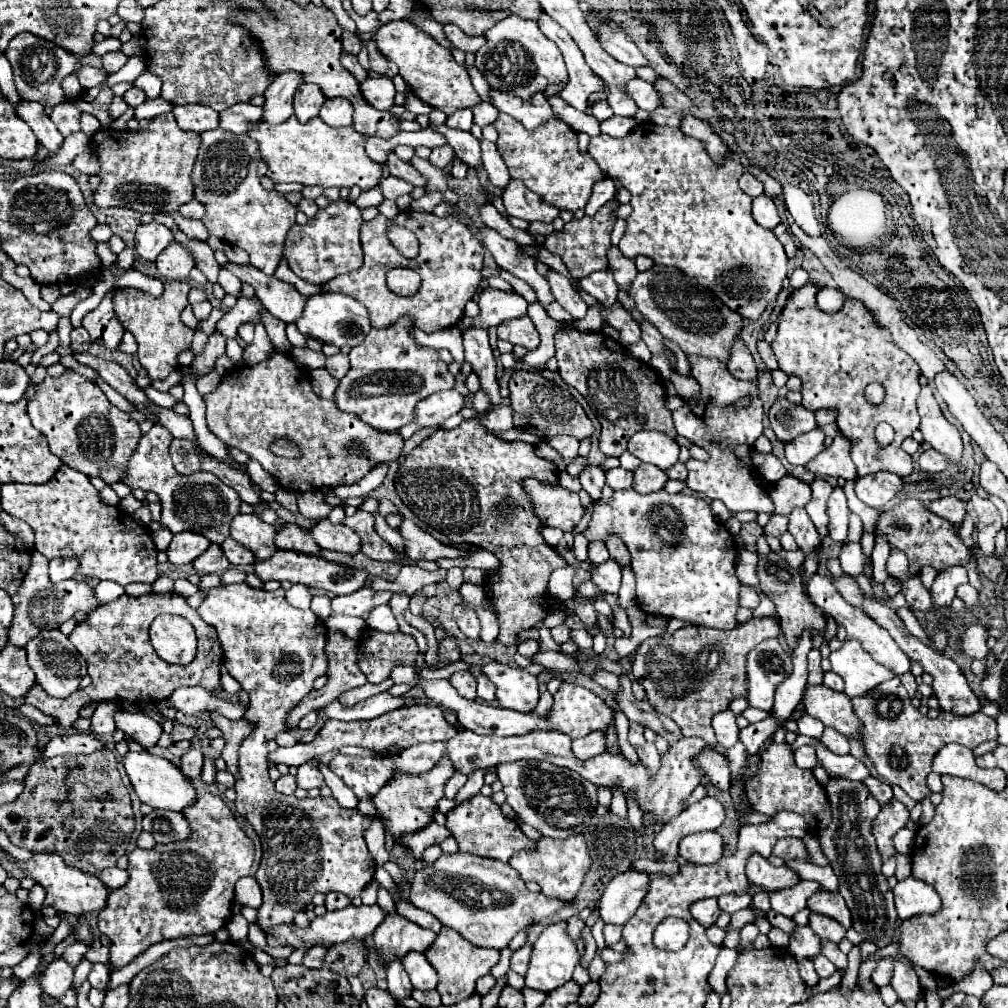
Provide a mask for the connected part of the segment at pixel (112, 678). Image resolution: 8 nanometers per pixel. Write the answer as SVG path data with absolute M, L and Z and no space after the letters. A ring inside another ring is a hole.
M151 592L145 596L137 596L137 598L123 594L119 600L111 604L97 606L97 610L93 610L85 622L77 624L69 640L75 644L79 654L87 660L93 688L89 686L81 688L69 698L59 700L59 698L49 698L49 694L45 694L45 690L41 690L41 686L35 684L33 690L25 698L27 704L33 704L41 712L55 716L57 724L61 724L63 728L71 728L71 724L79 718L81 706L89 702L129 700L135 704L145 704L145 702L167 700L169 694L177 688L177 684L197 684L211 692L221 686L219 668L223 660L223 650L219 646L217 634L213 626L201 620L201 616L177 592L167 592L167 594ZM175 612L179 612L179 616L185 616L193 624L197 632L197 640L199 640L197 656L187 666L175 666L175 664L167 664L165 660L161 660L155 654L151 640L149 640L149 626L155 620L155 616L175 614Z

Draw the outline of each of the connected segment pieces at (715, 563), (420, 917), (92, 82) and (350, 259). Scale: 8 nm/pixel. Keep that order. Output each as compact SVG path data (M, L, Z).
M633 488L615 490L609 502L595 502L589 526L585 530L587 542L605 542L611 534L619 536L631 554L631 568L637 580L639 608L653 616L681 618L697 626L709 626L717 630L735 628L735 612L739 608L741 582L735 574L737 542L729 530L713 516L707 500L687 494L667 494L665 490L639 494Z
M399 900L399 902L397 902L397 912L403 914L407 920L419 924L421 928L429 928L429 930L433 930L433 932L439 932L441 926L443 926L437 918L433 918L433 914L423 912L423 910L415 908L413 904L409 904L409 902L405 902L405 900Z
M81 64L73 74L77 76L77 80L83 86L83 90L89 90L89 88L99 86L103 82L103 78L105 78L101 70L97 70L93 66L85 66L85 64Z
M345 200L331 202L327 208L319 210L313 218L309 218L307 224L299 226L295 224L287 238L283 248L283 258L287 260L289 268L303 280L311 284L323 286L331 278L339 274L353 272L363 262L363 252L359 244L359 228L361 228L361 210Z

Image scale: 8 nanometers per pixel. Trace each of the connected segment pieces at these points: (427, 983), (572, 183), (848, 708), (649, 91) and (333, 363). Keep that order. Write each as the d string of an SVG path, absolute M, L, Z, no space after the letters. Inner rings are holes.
M409 952L403 958L403 966L415 990L433 990L437 986L437 970L427 962L427 958L421 952Z
M499 114L493 126L499 132L497 150L507 164L511 178L521 180L543 202L559 210L575 212L577 208L585 208L593 184L605 178L597 162L593 162L593 158L589 156L589 152L585 154L579 152L577 134L557 118L551 118L549 122L533 130L527 130L515 118L509 118L507 114Z
M811 686L805 688L803 706L807 714L819 718L827 728L835 728L847 738L863 740L863 722L853 712L851 700L843 692L829 690L827 686Z
M641 78L631 80L629 86L627 86L627 90L629 90L629 96L635 100L635 104L641 110L651 112L651 110L655 110L655 108L661 106L661 98L659 98L659 92L655 90L655 86L649 84L649 82L643 82Z
M335 354L335 356L327 356L325 360L325 370L333 376L333 378L343 378L349 372L351 364L349 364L349 356L347 354Z

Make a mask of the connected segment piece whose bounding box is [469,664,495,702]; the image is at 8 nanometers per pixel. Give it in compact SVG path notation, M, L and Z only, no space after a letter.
M469 664L469 666L471 666L471 674L477 678L477 696L483 702L493 702L495 700L495 686L493 686L493 682L489 682L489 678L485 678L481 674L477 664Z

